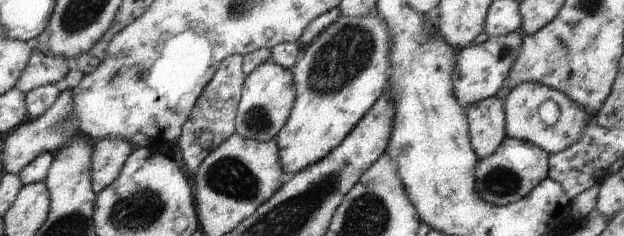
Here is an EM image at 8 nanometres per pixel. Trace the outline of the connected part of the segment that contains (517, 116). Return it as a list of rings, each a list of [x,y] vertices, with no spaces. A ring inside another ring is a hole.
[[[522,82],[508,91],[502,101],[506,122],[506,138],[514,138],[525,141],[547,151],[550,155],[568,149],[576,143],[587,128],[588,122],[593,117],[587,114],[579,105],[572,103],[559,91],[538,82]],[[553,99],[559,105],[561,114],[558,123],[552,127],[544,125],[540,121],[539,107],[547,100]]]

